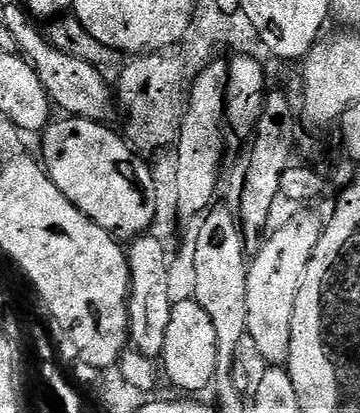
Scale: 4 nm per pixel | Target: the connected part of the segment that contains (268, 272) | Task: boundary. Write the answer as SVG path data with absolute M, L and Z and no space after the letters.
M301 214L262 241L261 250L252 255L247 276L247 328L255 348L268 364L281 364L288 359L291 348L291 316L295 316L295 296L303 272L315 252L323 226L309 214Z

